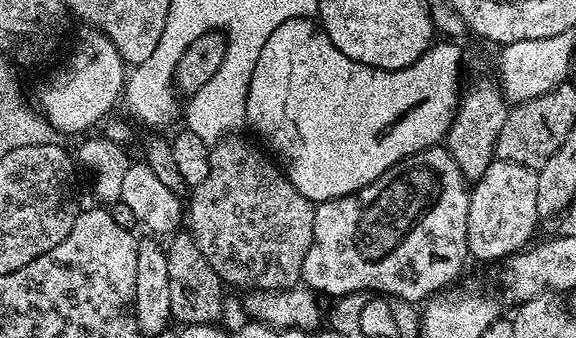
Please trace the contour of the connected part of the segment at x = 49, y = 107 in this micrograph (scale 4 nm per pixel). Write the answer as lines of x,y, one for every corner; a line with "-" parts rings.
89,28
84,32
88,33
82,34
80,42
73,47
64,70
45,87
40,97
43,116
64,135
80,133
91,125
99,126
125,92
126,66
114,43
99,29

